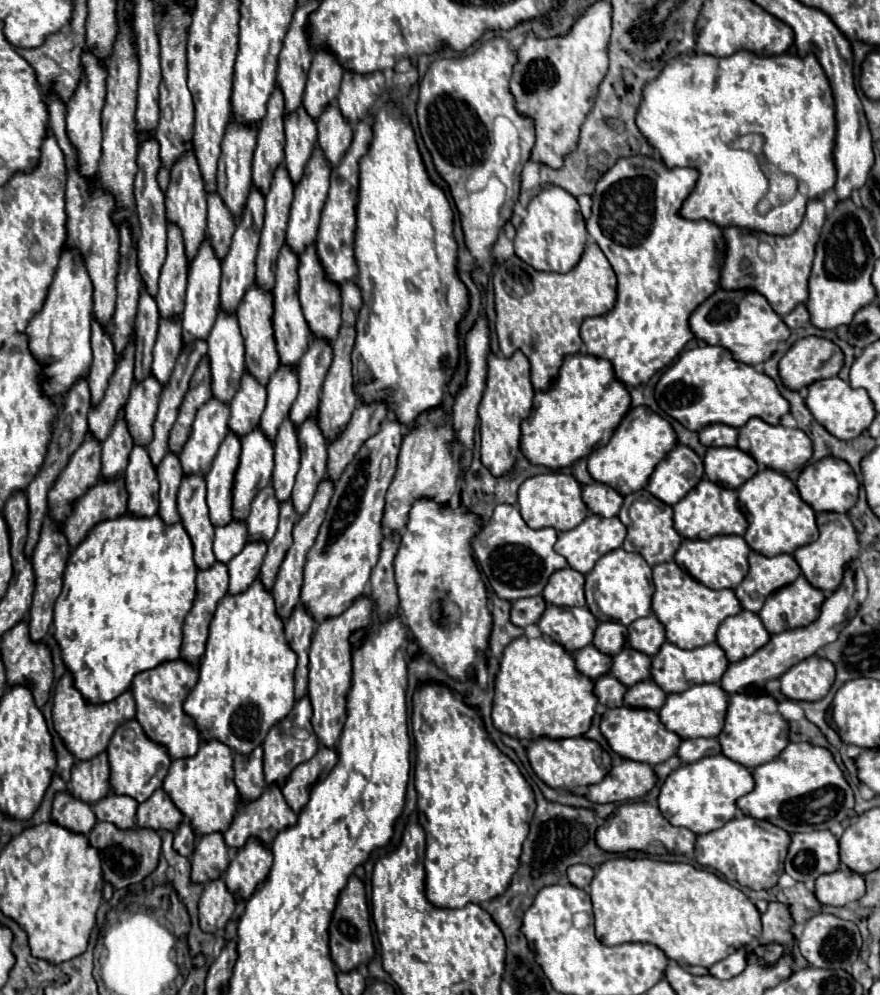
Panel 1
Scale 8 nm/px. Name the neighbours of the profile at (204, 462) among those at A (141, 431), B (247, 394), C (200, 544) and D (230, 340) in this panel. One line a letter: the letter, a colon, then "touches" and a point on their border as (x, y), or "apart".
A: apart
B: touches (229, 416)
C: touches (195, 472)
D: touches (219, 399)

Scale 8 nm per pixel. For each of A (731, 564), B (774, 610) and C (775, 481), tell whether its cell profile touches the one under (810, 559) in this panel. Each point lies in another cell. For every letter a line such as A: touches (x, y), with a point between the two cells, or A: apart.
A: apart
B: touches (813, 584)
C: touches (811, 541)

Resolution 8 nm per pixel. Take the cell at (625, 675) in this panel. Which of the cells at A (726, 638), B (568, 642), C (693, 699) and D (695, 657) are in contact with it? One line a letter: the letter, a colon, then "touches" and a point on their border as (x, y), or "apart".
A: apart
B: apart
C: apart
D: touches (650, 667)

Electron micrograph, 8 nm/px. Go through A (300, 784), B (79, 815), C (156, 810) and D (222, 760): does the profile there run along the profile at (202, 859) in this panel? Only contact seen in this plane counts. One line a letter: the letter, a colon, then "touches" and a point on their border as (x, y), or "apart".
A: apart
B: apart
C: apart
D: touches (210, 832)

